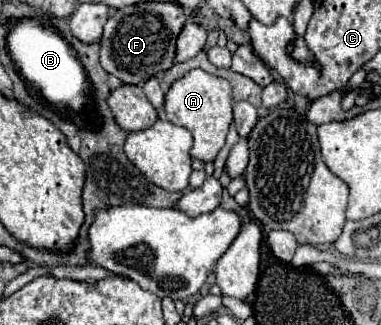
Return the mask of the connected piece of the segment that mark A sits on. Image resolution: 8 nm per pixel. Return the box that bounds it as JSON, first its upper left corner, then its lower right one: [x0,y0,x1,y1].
[164,70,232,162]

